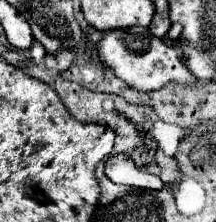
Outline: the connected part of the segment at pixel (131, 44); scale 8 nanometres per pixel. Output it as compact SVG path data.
M131 26L131 28L125 28L125 30L105 32L105 38L99 42L99 56L101 56L103 64L113 68L115 76L119 76L129 86L133 86L137 90L143 90L143 92L157 90L171 80L177 80L177 82L183 82L183 84L193 82L193 74L185 68L179 48L175 44L163 42L161 38L155 38L149 32L149 28Z

